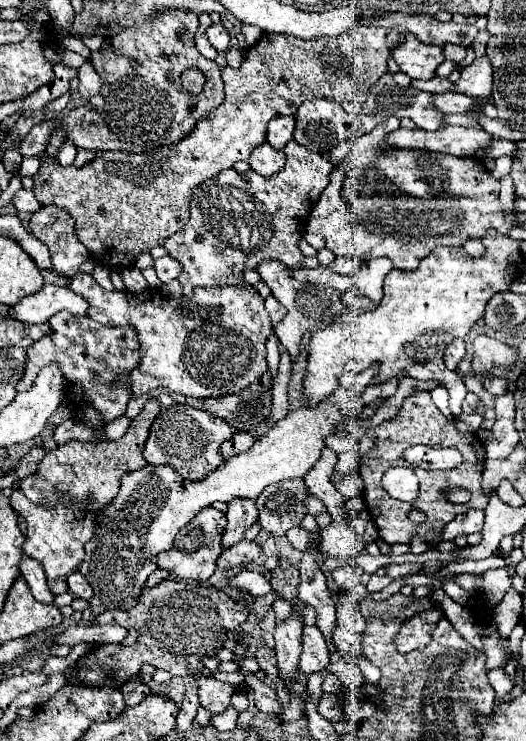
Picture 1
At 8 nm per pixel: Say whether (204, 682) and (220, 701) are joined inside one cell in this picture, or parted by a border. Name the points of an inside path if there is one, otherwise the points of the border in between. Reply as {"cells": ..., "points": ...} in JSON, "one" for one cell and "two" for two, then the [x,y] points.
{"cells":"one","points":[[215,690]]}

